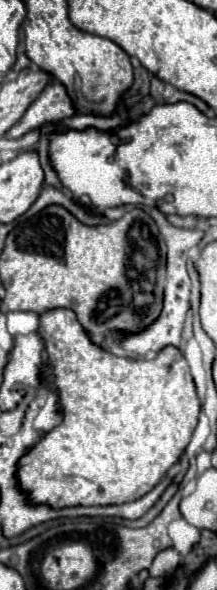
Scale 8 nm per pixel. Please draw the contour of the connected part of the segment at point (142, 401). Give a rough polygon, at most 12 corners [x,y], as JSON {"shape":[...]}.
{"shape":[[39,318],[63,422],[17,462],[31,504],[125,504],[187,448],[181,350],[117,358]]}

